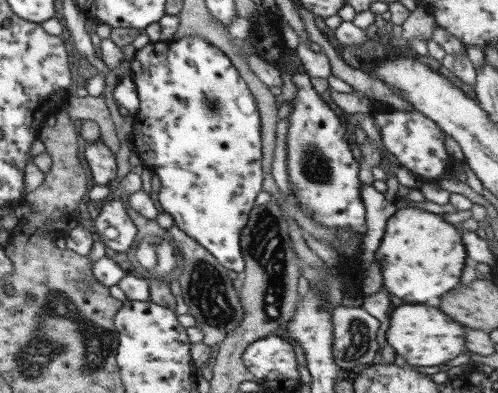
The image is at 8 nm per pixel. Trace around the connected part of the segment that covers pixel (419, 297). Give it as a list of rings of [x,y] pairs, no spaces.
[[[403,207],[386,222],[386,234],[380,242],[380,248],[376,250],[376,260],[380,262],[382,270],[382,282],[388,294],[404,300],[404,302],[426,302],[428,298],[442,296],[460,282],[460,272],[464,268],[464,258],[467,257],[466,246],[462,236],[458,234],[460,229],[444,220],[440,214],[430,213],[418,207]]]

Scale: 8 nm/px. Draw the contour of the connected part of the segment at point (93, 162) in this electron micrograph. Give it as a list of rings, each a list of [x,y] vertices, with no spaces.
[[[104,140],[88,143],[84,158],[90,166],[94,184],[112,187],[116,182],[118,168],[114,154],[108,150]]]

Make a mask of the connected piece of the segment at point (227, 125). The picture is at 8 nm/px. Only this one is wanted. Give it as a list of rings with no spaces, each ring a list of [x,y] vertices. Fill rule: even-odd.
[[[184,36],[180,39],[169,41],[157,41],[149,43],[141,50],[137,50],[130,61],[130,78],[136,86],[138,93],[139,110],[135,113],[135,121],[132,129],[133,150],[143,164],[152,174],[156,174],[162,181],[160,192],[155,195],[156,202],[162,207],[163,212],[172,215],[174,224],[183,230],[188,236],[196,239],[200,245],[208,249],[214,258],[229,271],[244,272],[245,262],[242,256],[240,237],[243,228],[248,222],[250,211],[256,202],[256,196],[262,189],[262,181],[266,175],[263,172],[261,160],[261,117],[256,100],[248,89],[247,83],[240,77],[238,70],[231,64],[228,56],[218,47],[213,46],[200,36]]]

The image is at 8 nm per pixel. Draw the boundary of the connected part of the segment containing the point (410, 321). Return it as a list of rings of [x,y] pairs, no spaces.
[[[404,304],[394,308],[386,340],[410,366],[439,366],[456,358],[466,348],[466,327],[450,320],[444,312],[424,304]]]

